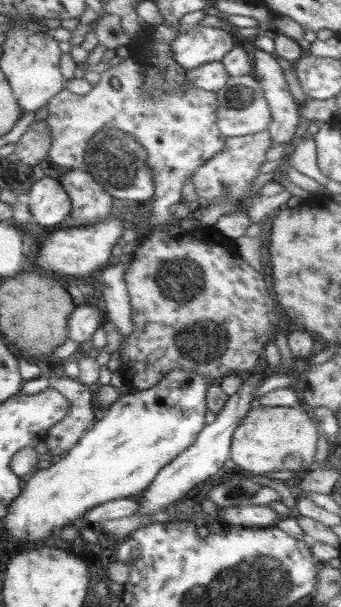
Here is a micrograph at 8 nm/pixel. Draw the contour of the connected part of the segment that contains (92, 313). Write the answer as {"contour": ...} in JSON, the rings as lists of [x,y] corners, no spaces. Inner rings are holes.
{"contour":[[[76,306],[68,317],[68,339],[75,344],[91,340],[95,331],[103,325],[102,315],[91,307]]]}

